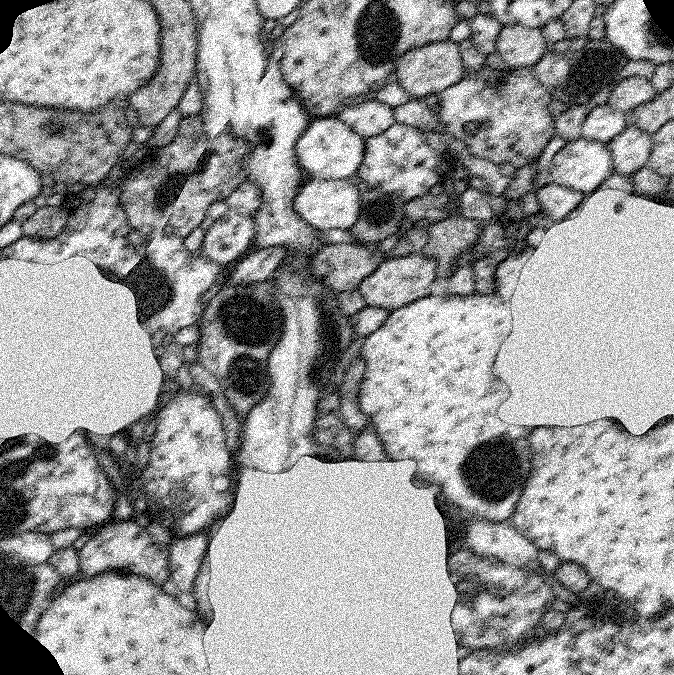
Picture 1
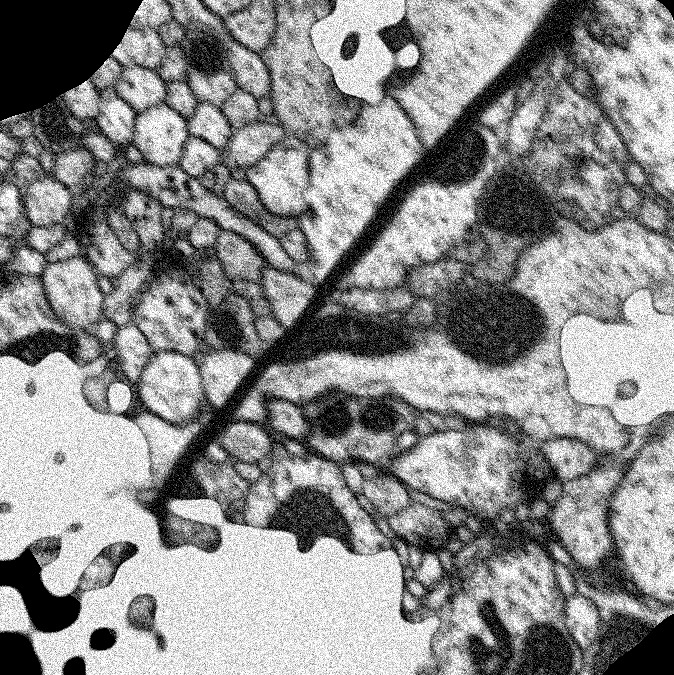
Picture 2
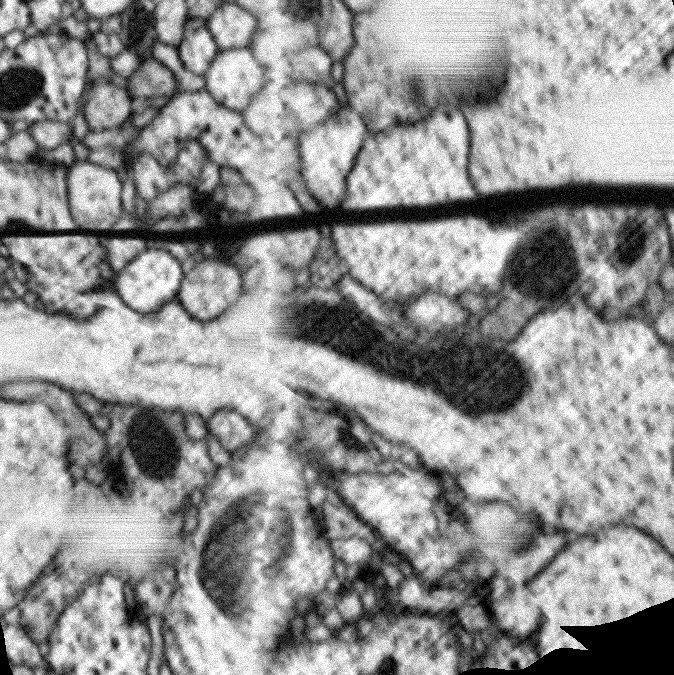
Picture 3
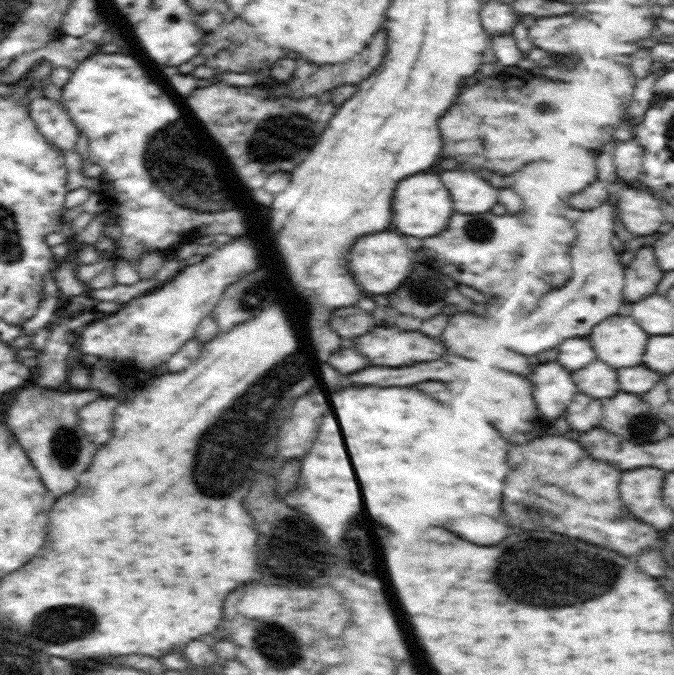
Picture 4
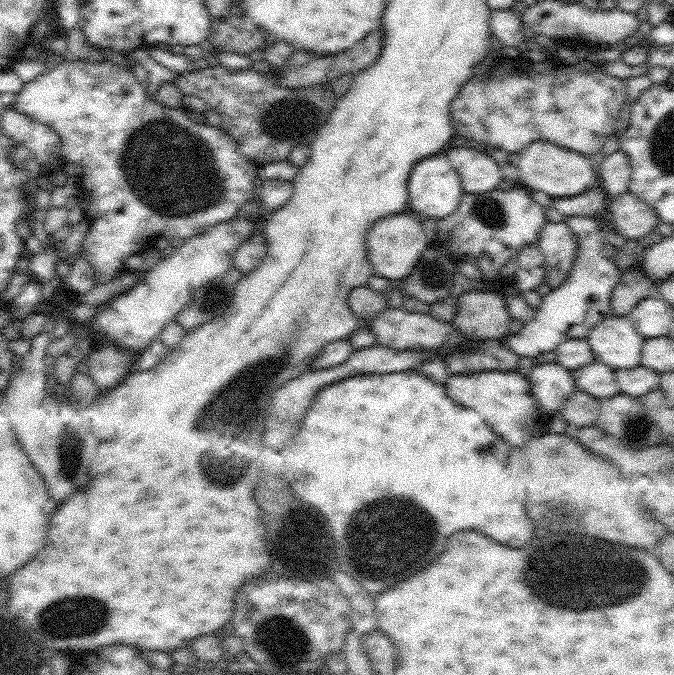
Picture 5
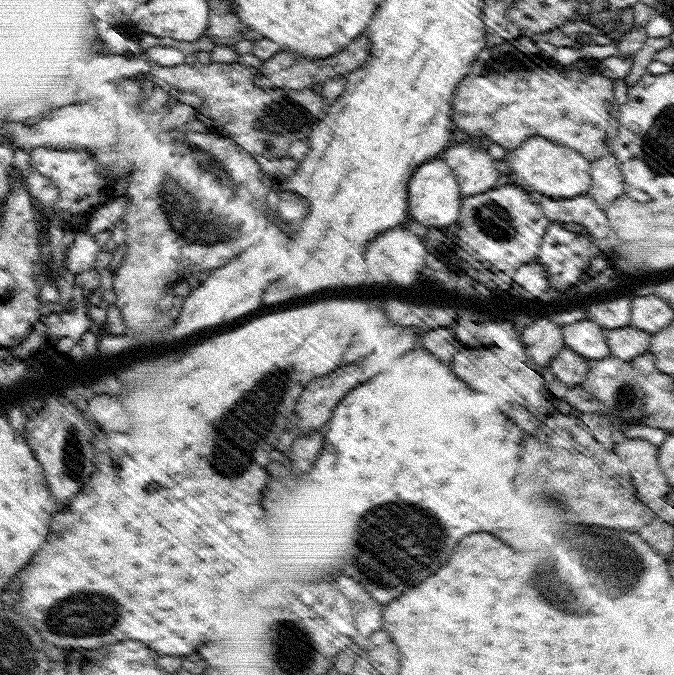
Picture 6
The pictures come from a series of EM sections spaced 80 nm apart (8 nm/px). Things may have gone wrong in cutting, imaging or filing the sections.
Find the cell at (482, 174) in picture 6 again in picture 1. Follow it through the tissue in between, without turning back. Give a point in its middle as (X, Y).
(372, 118)

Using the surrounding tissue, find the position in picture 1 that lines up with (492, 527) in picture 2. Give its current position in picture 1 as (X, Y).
(125, 467)

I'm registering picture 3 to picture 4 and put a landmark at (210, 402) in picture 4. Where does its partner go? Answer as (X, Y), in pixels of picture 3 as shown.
(434, 416)

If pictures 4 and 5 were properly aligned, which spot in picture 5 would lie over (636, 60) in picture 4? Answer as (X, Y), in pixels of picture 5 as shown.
(629, 66)

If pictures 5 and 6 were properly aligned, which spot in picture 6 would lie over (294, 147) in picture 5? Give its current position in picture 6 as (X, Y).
(290, 146)

